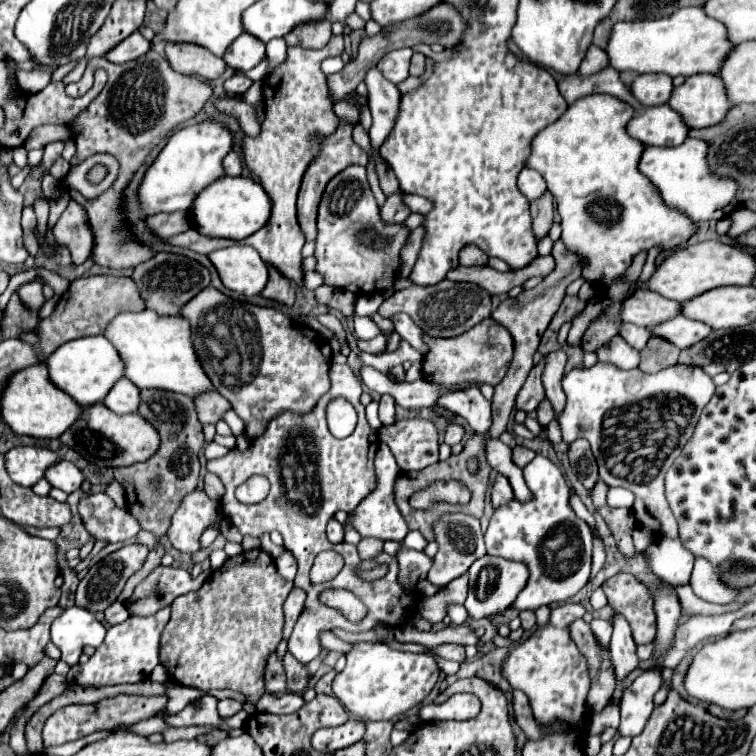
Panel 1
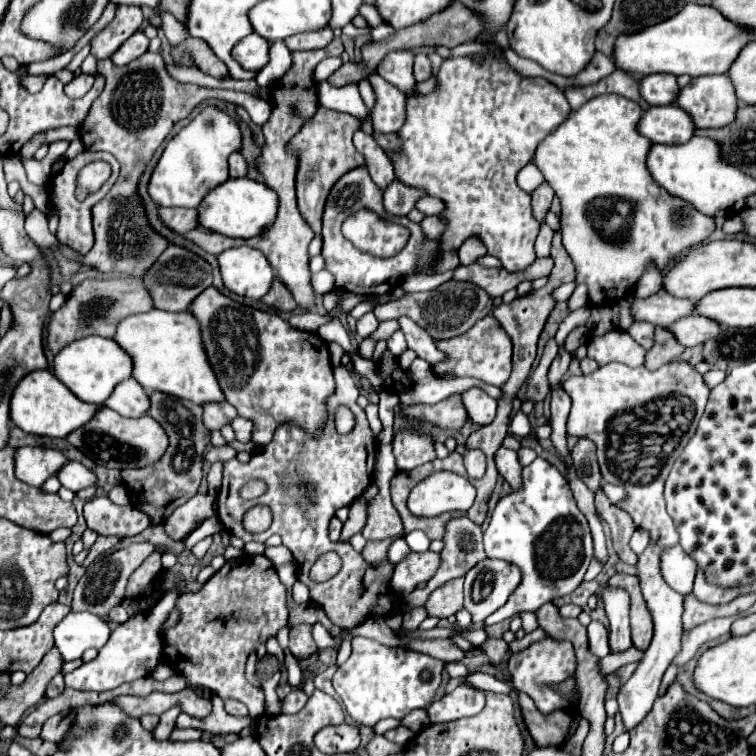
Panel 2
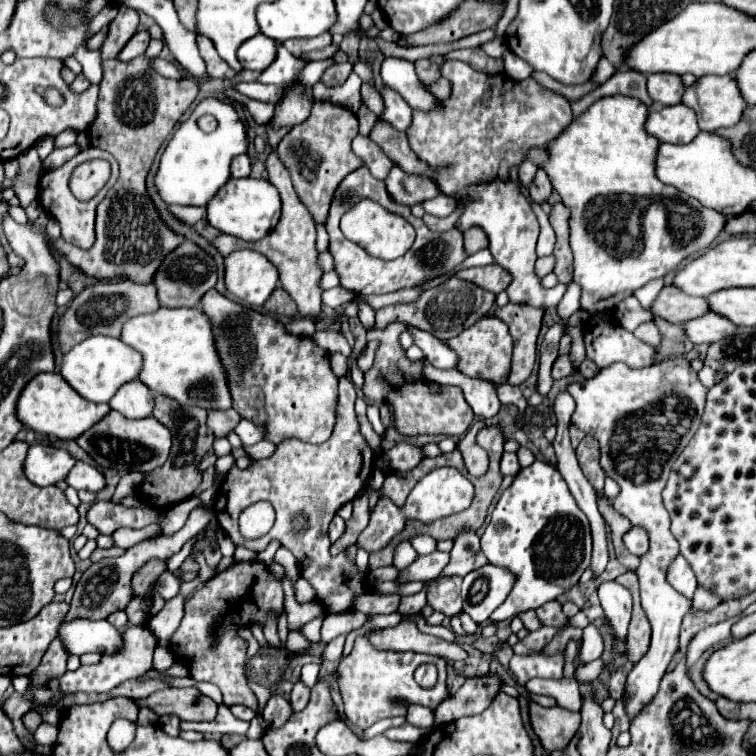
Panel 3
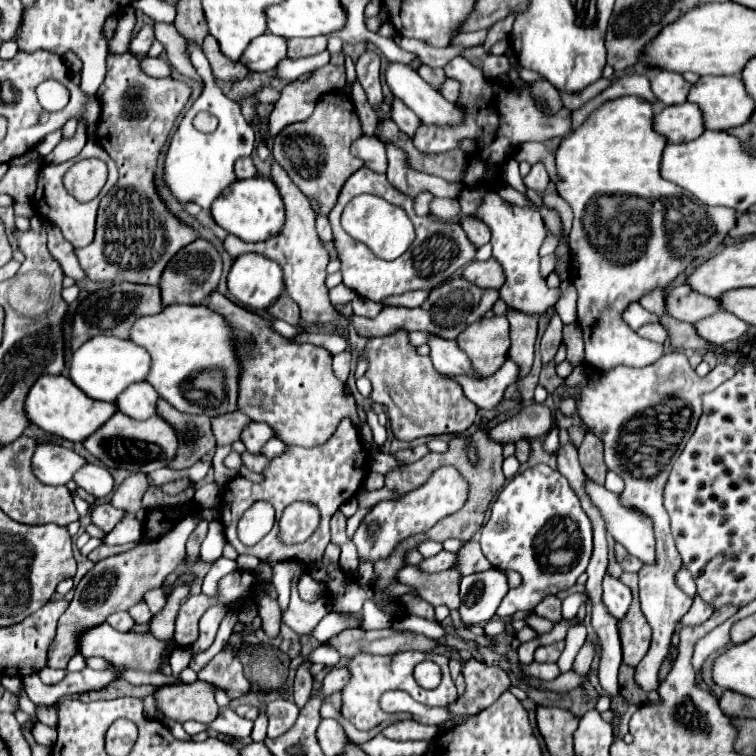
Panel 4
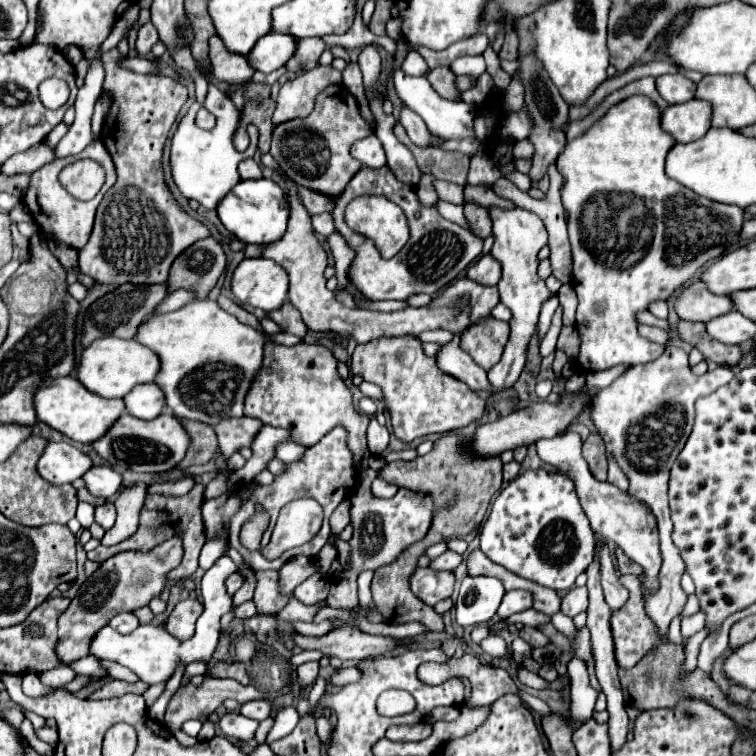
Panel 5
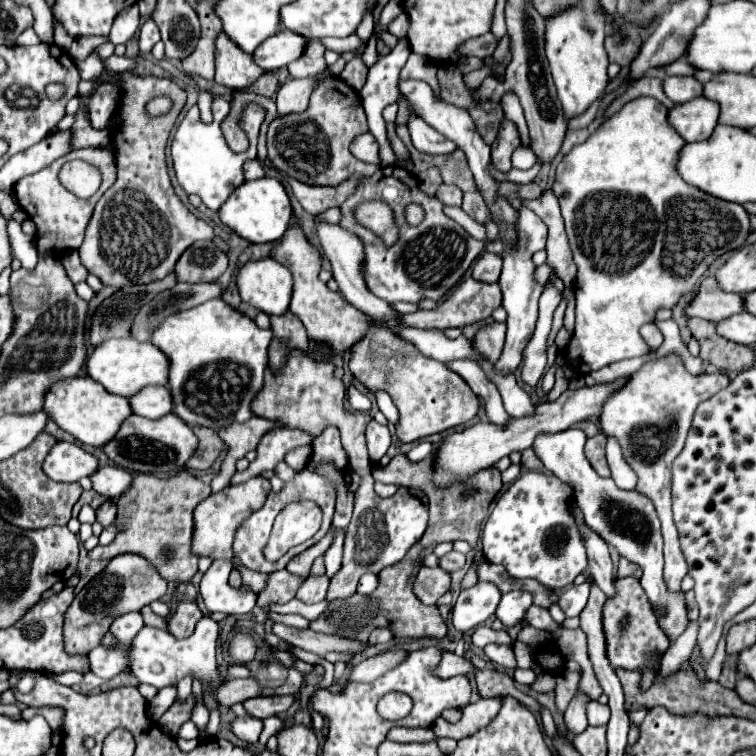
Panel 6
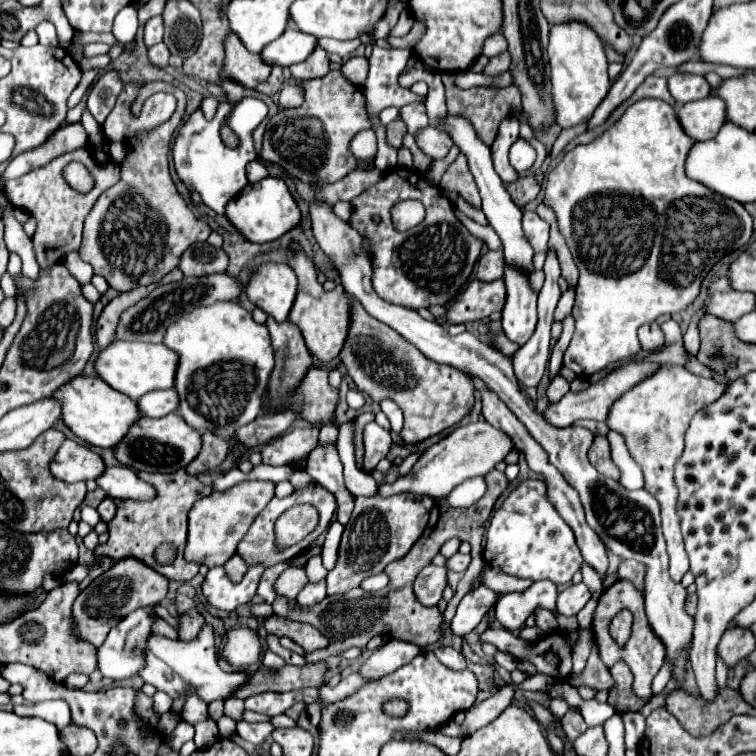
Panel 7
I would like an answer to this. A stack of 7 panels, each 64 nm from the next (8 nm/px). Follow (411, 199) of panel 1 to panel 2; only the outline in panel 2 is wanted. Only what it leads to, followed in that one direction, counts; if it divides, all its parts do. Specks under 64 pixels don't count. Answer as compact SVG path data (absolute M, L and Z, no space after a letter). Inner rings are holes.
M426 196L426 198L420 198L420 200L416 202L416 208L418 208L420 212L424 212L426 216L440 216L446 206L444 206L444 202L442 202L440 198L436 198L436 196Z

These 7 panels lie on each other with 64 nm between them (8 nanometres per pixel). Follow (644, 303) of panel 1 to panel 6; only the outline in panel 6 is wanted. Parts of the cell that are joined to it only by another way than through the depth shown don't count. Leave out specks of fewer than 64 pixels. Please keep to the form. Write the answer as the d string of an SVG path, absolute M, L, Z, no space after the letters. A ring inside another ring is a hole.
M706 276L698 288L696 298L688 306L686 314L688 316L698 316L704 320L720 322L726 320L734 314L740 314L746 310L746 300L740 294L724 292L714 276Z

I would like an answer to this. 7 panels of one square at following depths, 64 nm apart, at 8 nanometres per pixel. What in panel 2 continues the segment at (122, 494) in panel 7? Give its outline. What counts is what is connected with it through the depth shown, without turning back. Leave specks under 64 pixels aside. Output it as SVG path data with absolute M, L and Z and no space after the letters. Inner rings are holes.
M68 462L66 468L60 470L58 480L64 488L68 488L72 492L78 492L78 490L88 488L88 486L96 486L96 482L98 482L96 474L80 462Z

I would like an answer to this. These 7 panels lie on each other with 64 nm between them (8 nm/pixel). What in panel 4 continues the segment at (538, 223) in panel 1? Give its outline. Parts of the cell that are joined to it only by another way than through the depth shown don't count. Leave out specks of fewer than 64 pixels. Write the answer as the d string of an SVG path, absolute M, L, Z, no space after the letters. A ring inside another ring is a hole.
M536 162L530 170L530 174L524 178L524 184L530 186L532 190L536 190L536 192L542 192L548 186L548 182L550 180L548 180L548 174L546 174L546 168L544 168L542 162Z

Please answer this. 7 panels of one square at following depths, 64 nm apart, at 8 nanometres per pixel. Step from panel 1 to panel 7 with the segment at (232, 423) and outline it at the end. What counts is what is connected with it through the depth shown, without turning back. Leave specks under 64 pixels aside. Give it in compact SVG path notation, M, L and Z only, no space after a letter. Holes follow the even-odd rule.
M320 426L292 428L262 448L262 462L270 466L300 464L318 446Z

